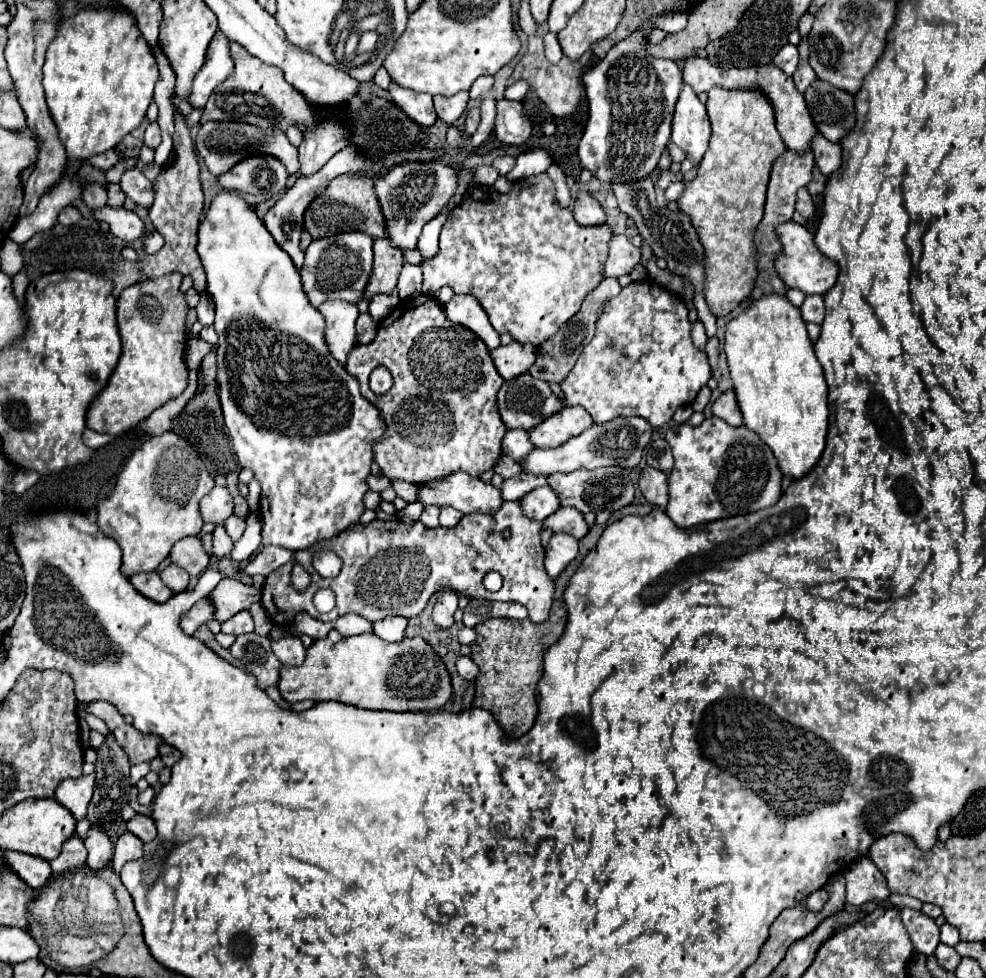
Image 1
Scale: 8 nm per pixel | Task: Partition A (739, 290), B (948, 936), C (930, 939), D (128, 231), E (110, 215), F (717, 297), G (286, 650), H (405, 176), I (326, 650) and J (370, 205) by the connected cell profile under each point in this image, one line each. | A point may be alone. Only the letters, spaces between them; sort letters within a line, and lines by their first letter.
A F
B
C
D E
G
H
I
J

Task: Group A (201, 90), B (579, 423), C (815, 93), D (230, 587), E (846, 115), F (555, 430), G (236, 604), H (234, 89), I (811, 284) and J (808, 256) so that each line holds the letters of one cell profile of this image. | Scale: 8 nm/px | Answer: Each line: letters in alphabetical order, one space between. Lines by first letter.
A
B F
C E
D G
H
I J

